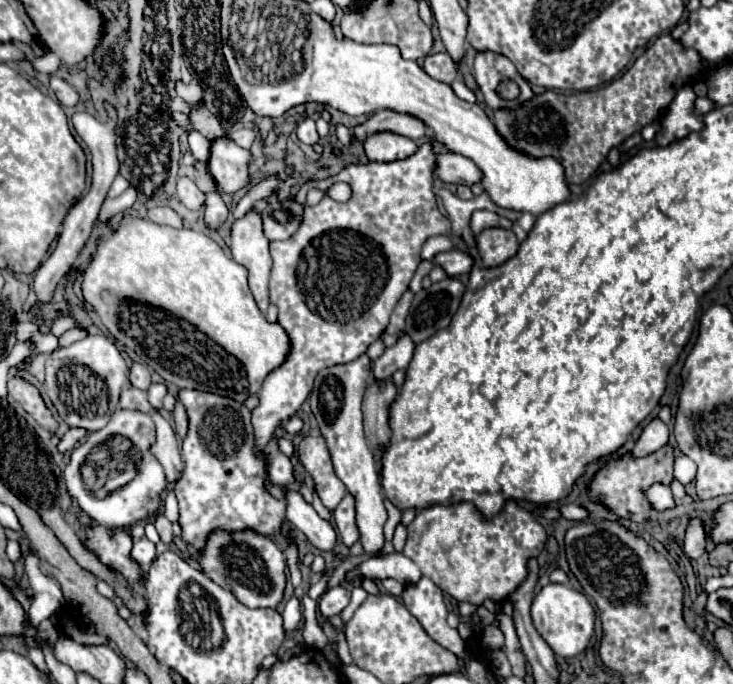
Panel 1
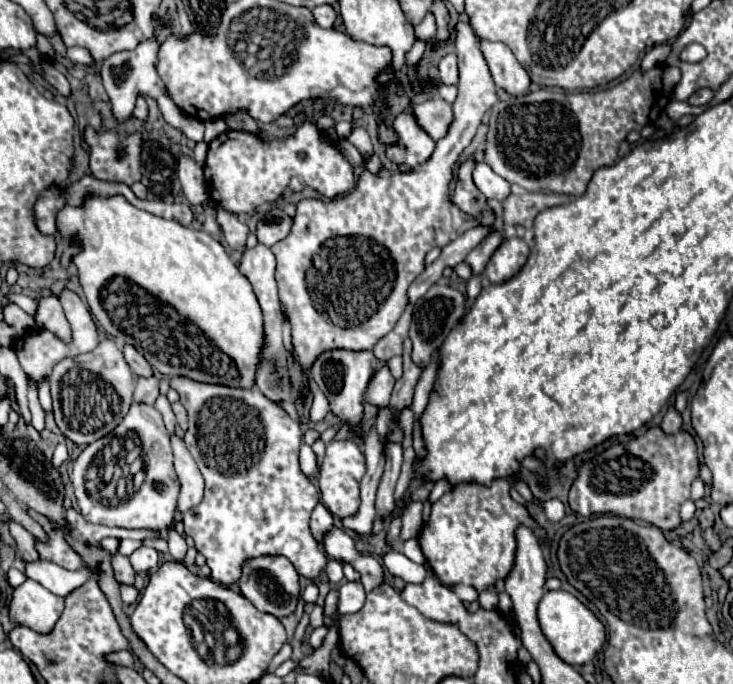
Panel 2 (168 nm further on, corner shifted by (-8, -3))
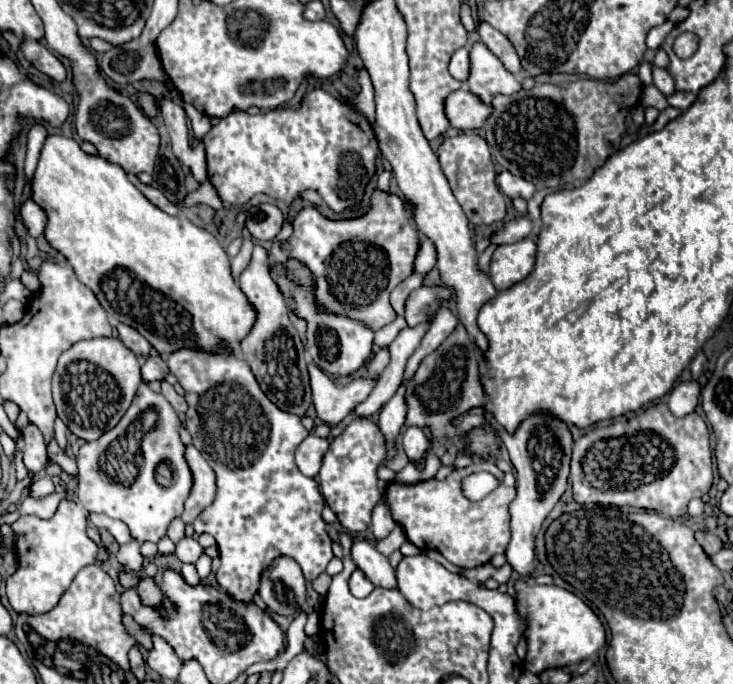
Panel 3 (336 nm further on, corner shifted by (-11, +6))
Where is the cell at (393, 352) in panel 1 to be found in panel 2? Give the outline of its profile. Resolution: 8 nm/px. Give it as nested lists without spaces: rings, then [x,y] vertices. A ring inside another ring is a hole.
[[[387,364],[375,372],[375,376],[371,378],[369,382],[369,390],[365,394],[365,402],[371,402],[375,404],[377,408],[381,406],[387,406],[389,404],[389,398],[391,398],[391,392],[393,392],[393,386],[395,386],[395,378],[391,376]]]

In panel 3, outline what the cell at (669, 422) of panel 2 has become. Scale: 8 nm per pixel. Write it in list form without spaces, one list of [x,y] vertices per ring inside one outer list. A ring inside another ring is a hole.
[[[692,379],[692,381],[680,383],[672,389],[672,393],[668,397],[668,407],[676,417],[684,417],[696,409],[698,397],[700,397],[700,383]]]

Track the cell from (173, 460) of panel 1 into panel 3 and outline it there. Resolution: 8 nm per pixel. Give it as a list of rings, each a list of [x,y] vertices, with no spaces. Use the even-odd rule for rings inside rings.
[[[188,447],[186,449],[186,461],[192,469],[194,475],[194,487],[192,493],[184,505],[184,513],[182,513],[182,521],[192,525],[194,519],[212,505],[214,497],[216,497],[216,477],[212,467],[204,461],[204,457],[200,455],[200,451],[196,447]]]

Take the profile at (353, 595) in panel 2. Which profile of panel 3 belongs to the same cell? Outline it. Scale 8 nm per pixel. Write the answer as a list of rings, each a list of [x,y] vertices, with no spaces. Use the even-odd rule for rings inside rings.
[[[356,569],[352,573],[352,577],[350,577],[350,591],[352,591],[352,595],[354,597],[368,597],[372,593],[372,589],[374,589],[374,585],[370,583],[370,579],[360,569]]]

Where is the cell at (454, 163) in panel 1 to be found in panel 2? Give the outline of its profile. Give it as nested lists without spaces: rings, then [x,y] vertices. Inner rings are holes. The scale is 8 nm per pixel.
[[[477,162],[475,170],[473,170],[473,182],[475,186],[487,196],[487,198],[497,198],[497,200],[505,200],[509,196],[509,188],[511,184],[501,178],[499,174],[495,174],[491,170],[489,164],[485,162]]]

